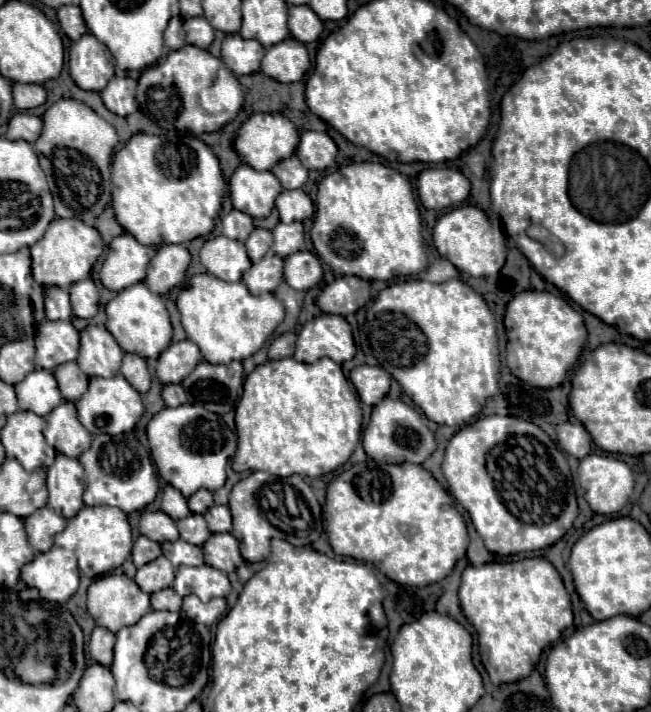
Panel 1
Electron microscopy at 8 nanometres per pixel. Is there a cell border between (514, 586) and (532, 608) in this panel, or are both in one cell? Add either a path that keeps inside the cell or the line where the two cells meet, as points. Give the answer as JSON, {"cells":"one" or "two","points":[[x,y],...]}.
{"cells":"one","points":[[530,599]]}

